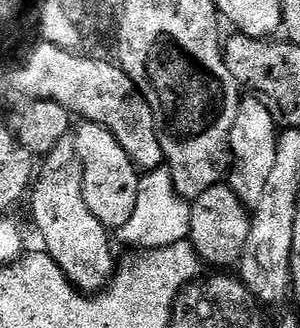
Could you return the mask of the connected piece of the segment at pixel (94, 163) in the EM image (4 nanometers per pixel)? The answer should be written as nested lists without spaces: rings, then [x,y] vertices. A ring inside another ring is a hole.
[[[81,123],[81,128],[74,135],[76,156],[84,171],[84,197],[86,206],[94,213],[94,218],[102,222],[102,226],[109,230],[117,230],[130,221],[138,200],[138,186],[141,173],[136,163],[118,146],[118,138],[110,134],[101,124]]]

